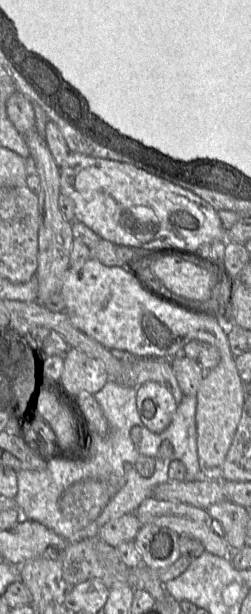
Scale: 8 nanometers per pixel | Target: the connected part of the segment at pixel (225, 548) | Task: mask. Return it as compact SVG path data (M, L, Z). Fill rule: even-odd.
M153 497L145 499L134 512L142 525L154 524L167 527L179 535L188 535L198 539L205 551L219 557L230 557L232 549L224 538L214 530L214 520L207 510L198 508L179 501L156 499Z

